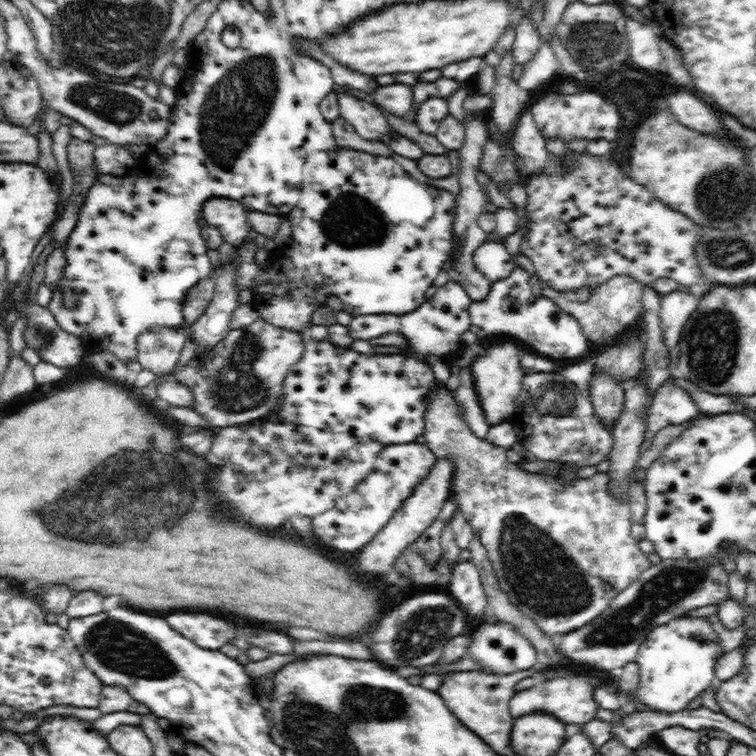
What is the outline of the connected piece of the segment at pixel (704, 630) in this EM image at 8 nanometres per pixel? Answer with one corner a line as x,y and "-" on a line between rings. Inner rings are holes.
680,615
652,629
636,656
640,687
636,697
652,711
664,713
687,710
687,703
699,696
715,680
715,666
724,655
720,636
706,617

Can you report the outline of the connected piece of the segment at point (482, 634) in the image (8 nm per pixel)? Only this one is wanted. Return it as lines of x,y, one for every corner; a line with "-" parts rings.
497,621
494,624
484,624
476,630
469,632
471,644
466,652
466,656
476,661
482,667
478,672
494,675
505,675
530,669
536,664
537,655
534,646
504,621

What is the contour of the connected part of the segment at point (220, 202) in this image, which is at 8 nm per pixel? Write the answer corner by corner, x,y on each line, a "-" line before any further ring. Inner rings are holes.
210,197
204,202
202,218
220,231
224,242
236,247
247,237
251,226
242,203
226,197

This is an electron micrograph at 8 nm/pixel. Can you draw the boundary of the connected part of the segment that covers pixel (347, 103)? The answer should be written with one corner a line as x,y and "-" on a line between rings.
338,93
339,116
346,119
363,139
382,140
388,129
386,116
376,106
352,95

